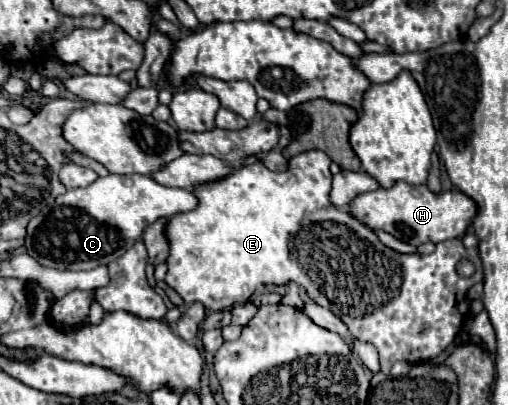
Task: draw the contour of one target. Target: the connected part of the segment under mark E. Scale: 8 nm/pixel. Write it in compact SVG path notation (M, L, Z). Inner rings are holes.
M309 150L291 158L285 172L271 172L261 162L241 164L231 170L225 178L197 184L193 194L199 204L191 212L175 214L165 226L169 234L169 258L165 282L179 292L185 304L203 302L207 310L229 310L235 304L245 304L253 296L259 284L287 284L297 282L307 290L319 306L329 308L337 314L353 332L355 338L371 342L381 358L381 372L389 374L397 360L407 364L429 362L447 350L459 328L461 318L469 310L465 292L483 280L483 266L477 248L467 250L459 238L439 242L435 252L429 256L421 254L399 254L377 240L377 234L357 222L345 210L337 210L329 204L331 172L329 156L321 150ZM305 228L305 252L301 244L301 232ZM461 258L475 266L473 278L461 278L457 274L457 262Z

